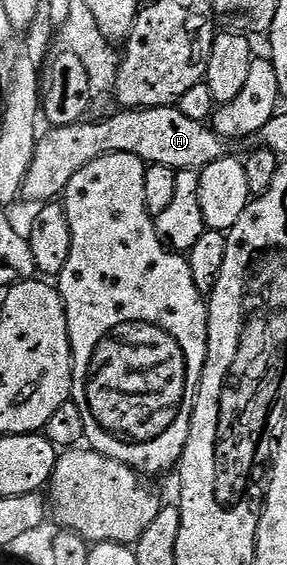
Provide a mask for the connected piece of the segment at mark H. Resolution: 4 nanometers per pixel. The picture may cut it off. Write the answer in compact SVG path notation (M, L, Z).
M179 107L119 110L106 121L67 124L52 128L36 142L34 158L24 179L24 200L52 202L63 197L66 186L78 170L110 154L134 154L145 165L170 166L177 172L205 168L226 154L226 142L203 120L186 118Z

